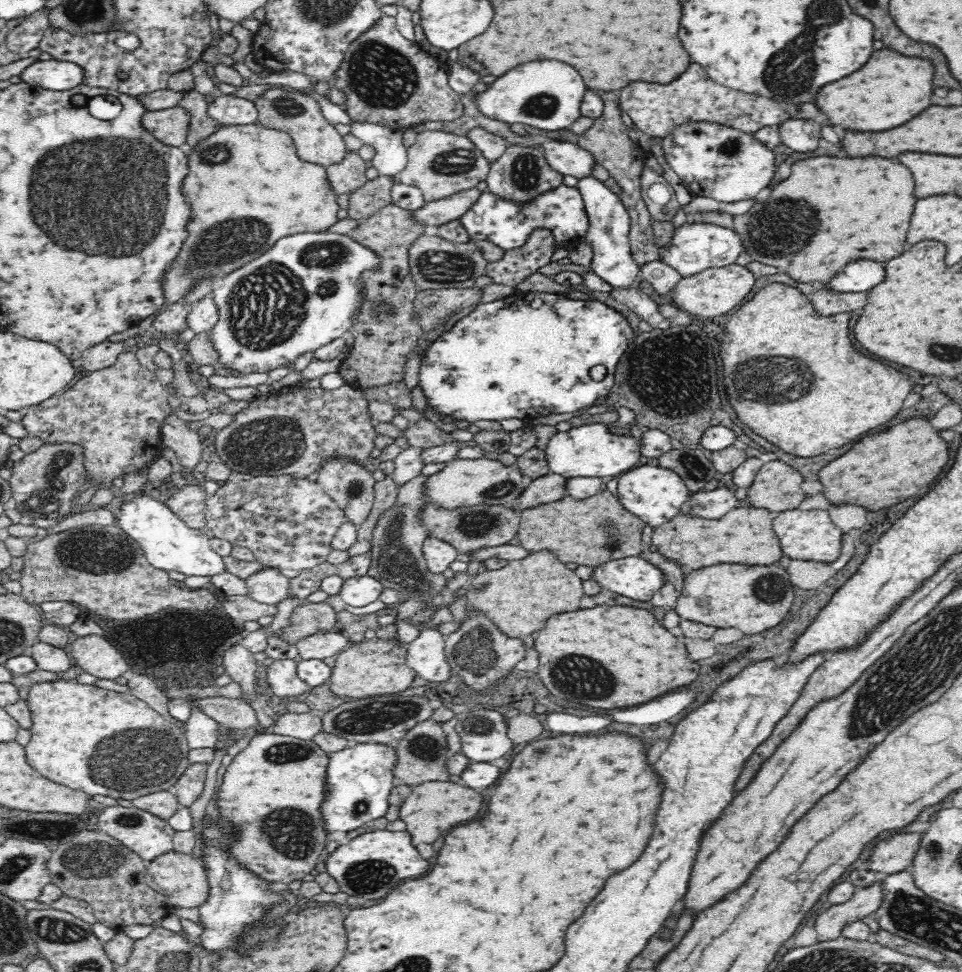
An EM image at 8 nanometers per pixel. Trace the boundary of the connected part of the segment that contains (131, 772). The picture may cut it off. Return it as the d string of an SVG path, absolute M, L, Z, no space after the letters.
M57 679L32 684L26 702L32 719L31 738L25 746L28 764L42 776L74 790L82 790L90 797L102 794L134 800L153 792L171 790L191 763L184 725L164 718L130 692L118 693L97 685L78 683L76 679Z

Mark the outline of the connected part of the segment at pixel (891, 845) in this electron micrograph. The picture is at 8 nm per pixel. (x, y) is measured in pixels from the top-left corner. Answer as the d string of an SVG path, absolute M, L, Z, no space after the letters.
M896 833L876 843L868 861L868 871L882 876L906 871L914 861L920 833Z

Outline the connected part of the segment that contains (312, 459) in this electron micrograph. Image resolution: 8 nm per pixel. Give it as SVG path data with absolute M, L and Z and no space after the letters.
M348 385L335 390L291 386L253 401L248 408L234 415L233 422L212 438L212 450L233 473L243 472L246 477L288 474L296 479L308 479L326 462L336 458L366 463L375 448L374 438L377 436L369 406L362 390Z

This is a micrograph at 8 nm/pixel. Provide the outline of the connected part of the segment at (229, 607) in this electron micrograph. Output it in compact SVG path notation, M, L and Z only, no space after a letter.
M249 595L226 596L223 600L226 614L235 622L243 623L247 620L258 620L262 616L274 616L277 612L275 605L256 602Z

